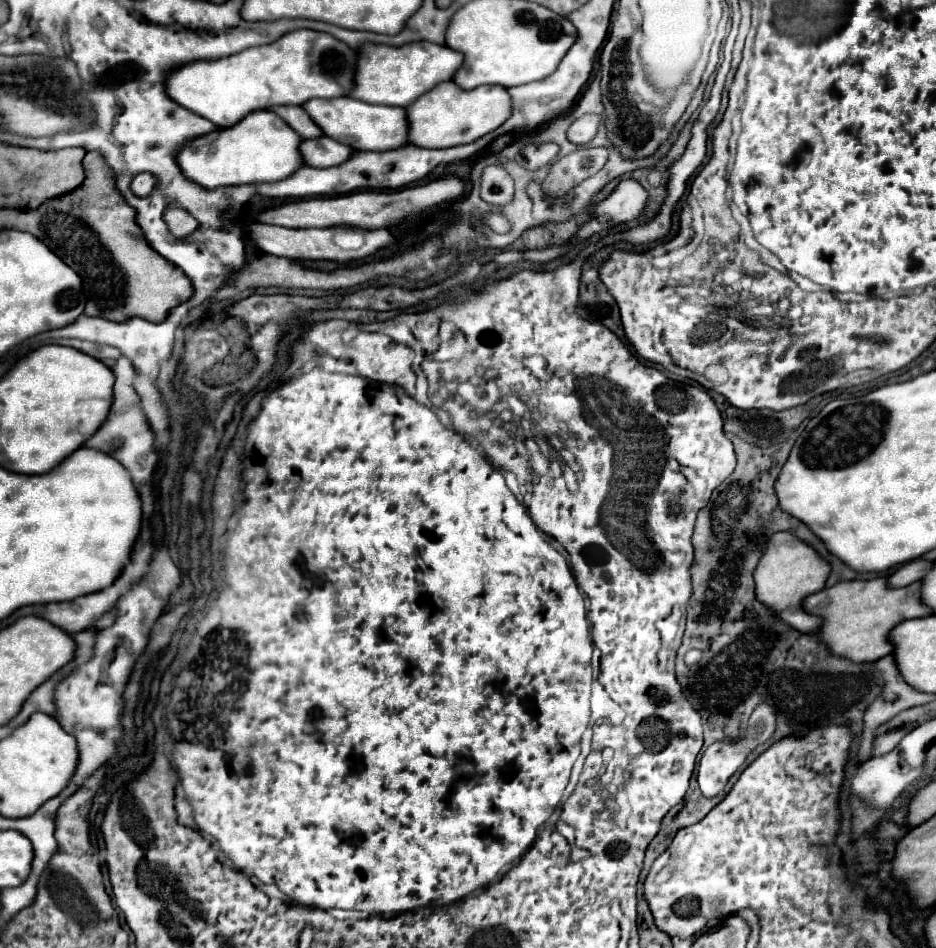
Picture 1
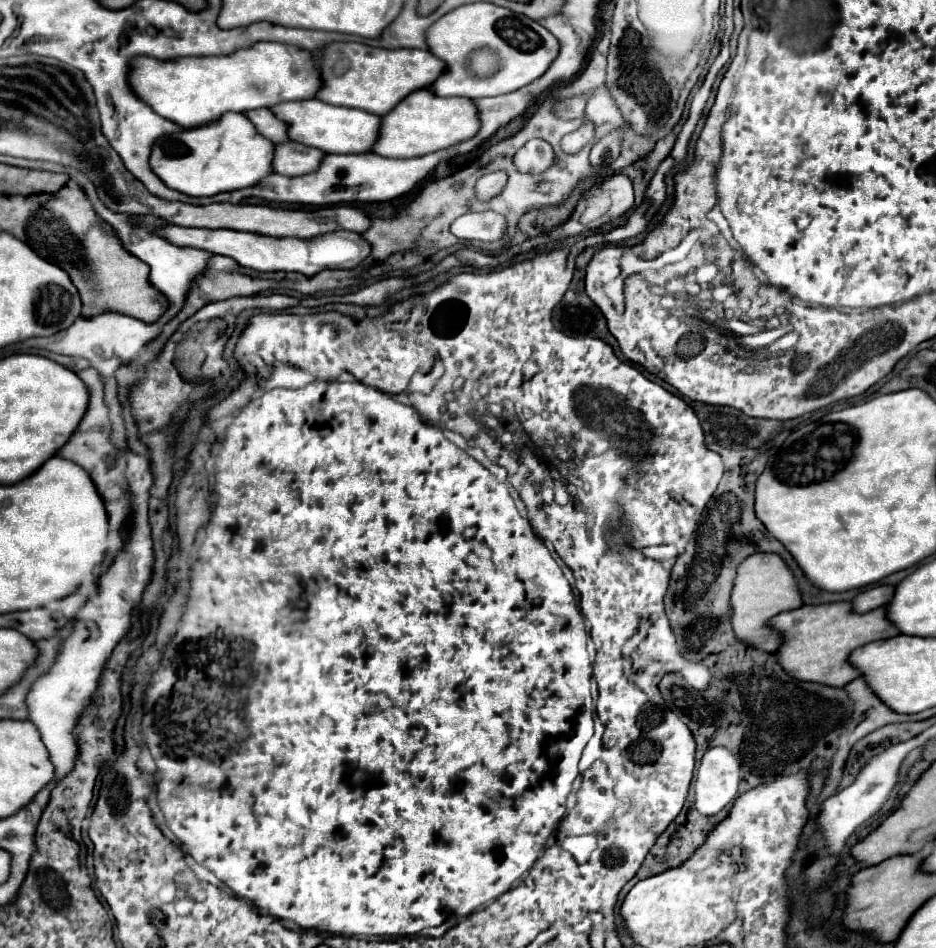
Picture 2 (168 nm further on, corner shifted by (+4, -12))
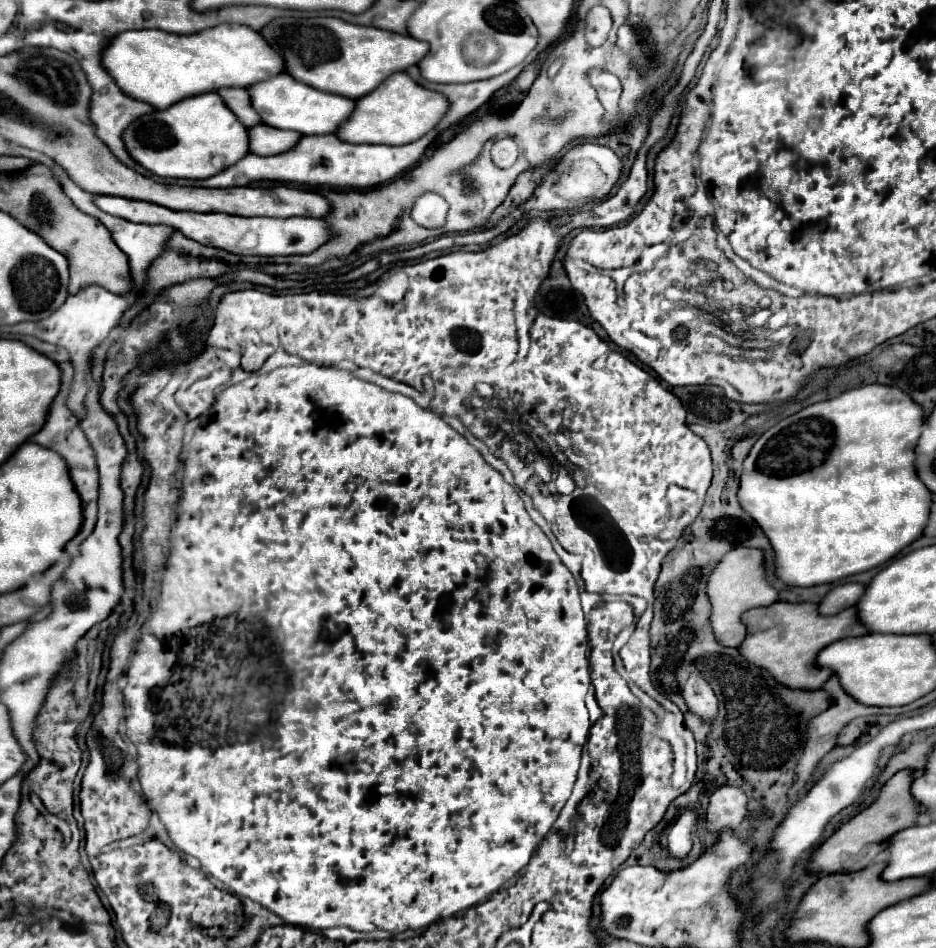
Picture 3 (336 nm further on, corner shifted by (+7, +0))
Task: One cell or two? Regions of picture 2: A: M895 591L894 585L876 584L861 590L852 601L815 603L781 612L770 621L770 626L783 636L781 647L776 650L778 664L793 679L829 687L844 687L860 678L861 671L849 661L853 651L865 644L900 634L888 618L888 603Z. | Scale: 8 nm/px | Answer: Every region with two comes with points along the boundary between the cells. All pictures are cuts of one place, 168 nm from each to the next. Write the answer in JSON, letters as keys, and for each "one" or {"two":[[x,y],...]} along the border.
{"A":{"two":[[852,601],[852,608],[859,613],[887,605]]}}

